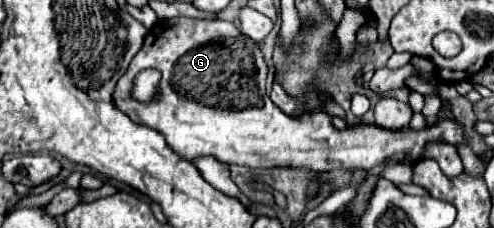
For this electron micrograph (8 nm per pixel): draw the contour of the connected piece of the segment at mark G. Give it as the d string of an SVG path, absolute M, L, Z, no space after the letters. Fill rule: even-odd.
M159 20L149 30L143 48L133 58L125 76L117 82L113 104L133 122L161 132L167 144L187 160L213 156L221 164L247 168L307 166L313 172L329 172L333 168L369 170L395 152L409 152L411 158L421 158L423 148L433 140L453 146L465 142L461 126L455 120L443 120L419 132L411 128L395 132L381 130L375 124L335 130L325 110L291 118L275 108L269 96L263 96L263 106L257 107L257 84L265 84L267 72L269 68L259 46L231 22ZM145 68L161 72L161 86L157 88L157 98L141 104L131 98L131 88L133 78Z

